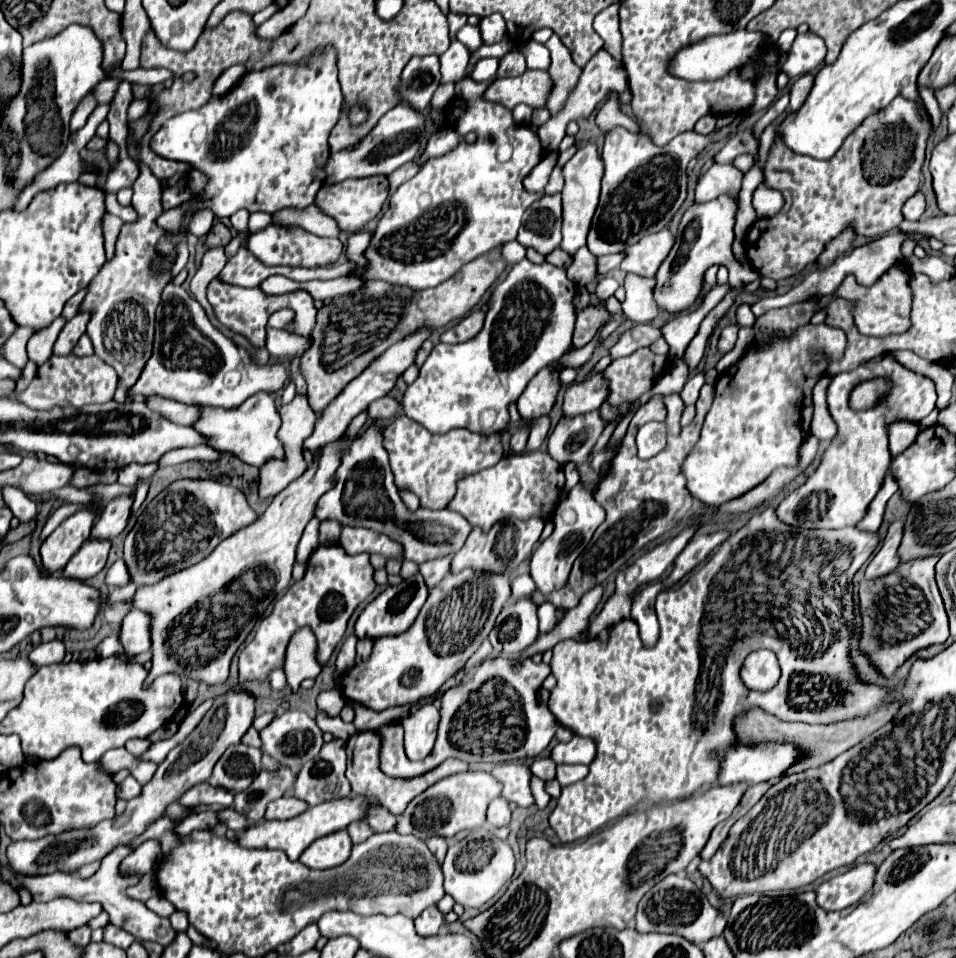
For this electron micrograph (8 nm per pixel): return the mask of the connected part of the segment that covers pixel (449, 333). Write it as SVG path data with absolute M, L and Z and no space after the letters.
M483 310L471 312L471 314L469 314L467 318L463 318L459 324L447 328L447 330L441 334L441 342L459 344L459 342L471 340L473 336L477 336L477 332L481 332L483 320L485 320L485 312L483 312Z

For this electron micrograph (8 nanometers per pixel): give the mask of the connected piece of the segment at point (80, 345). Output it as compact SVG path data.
M83 334L77 342L77 346L73 348L73 354L75 356L91 356L93 354L93 346L91 346L91 340L87 334Z

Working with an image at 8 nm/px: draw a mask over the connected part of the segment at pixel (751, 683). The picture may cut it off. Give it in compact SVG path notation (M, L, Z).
M755 650L745 658L739 676L749 690L769 692L781 676L779 660L771 650Z

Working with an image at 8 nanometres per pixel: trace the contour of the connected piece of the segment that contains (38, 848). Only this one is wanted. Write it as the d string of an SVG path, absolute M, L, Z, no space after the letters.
M235 692L229 696L221 696L215 700L211 710L205 714L201 724L187 736L183 744L173 748L167 758L159 764L155 776L149 780L149 784L143 786L141 794L127 802L127 808L121 816L115 816L113 820L103 820L95 828L73 828L67 832L61 832L59 836L45 836L43 840L19 840L11 842L7 848L7 862L9 866L27 876L35 874L51 874L51 872L67 872L73 874L81 866L91 862L101 862L111 848L117 848L119 844L129 844L137 836L141 836L155 820L159 820L167 806L177 802L183 792L193 788L195 784L201 784L209 778L211 768L221 758L221 754L231 744L239 744L243 734L253 722L255 712L255 700L247 696L247 692Z

